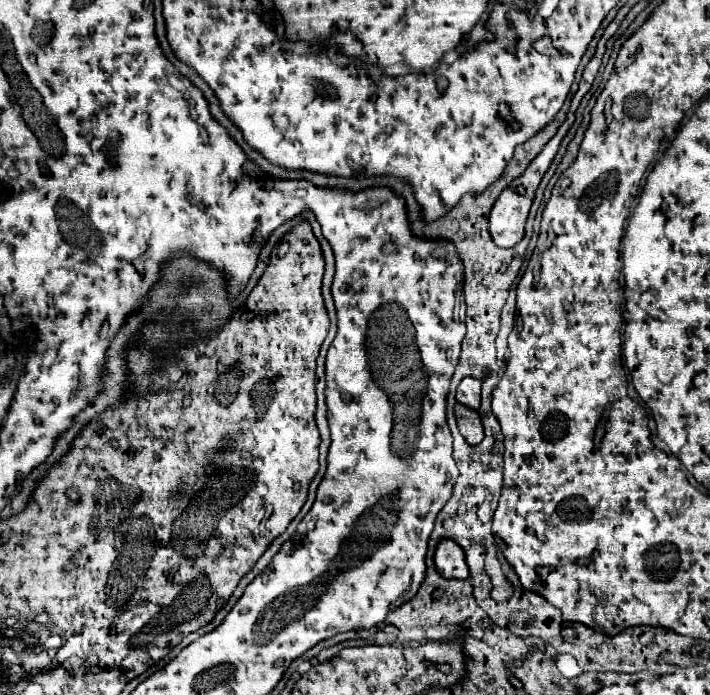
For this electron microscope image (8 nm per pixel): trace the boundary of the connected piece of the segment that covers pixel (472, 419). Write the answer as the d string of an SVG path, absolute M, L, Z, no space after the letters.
M456 404L454 412L456 412L456 420L458 420L458 430L464 436L464 440L470 446L480 444L482 438L484 438L484 428L482 428L482 422L480 422L480 414L472 408L462 406L462 404Z

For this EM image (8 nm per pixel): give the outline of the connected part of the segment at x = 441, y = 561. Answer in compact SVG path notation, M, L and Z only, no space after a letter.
M442 538L438 542L434 562L436 562L436 570L444 578L468 578L470 576L464 550L450 538Z

